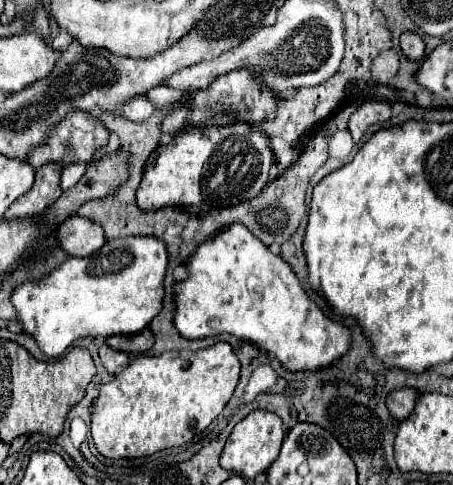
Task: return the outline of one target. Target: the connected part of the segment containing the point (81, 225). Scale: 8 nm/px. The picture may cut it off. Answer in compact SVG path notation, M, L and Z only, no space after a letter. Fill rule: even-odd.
M71 216L59 226L59 244L71 256L89 256L105 244L105 232L93 220Z

